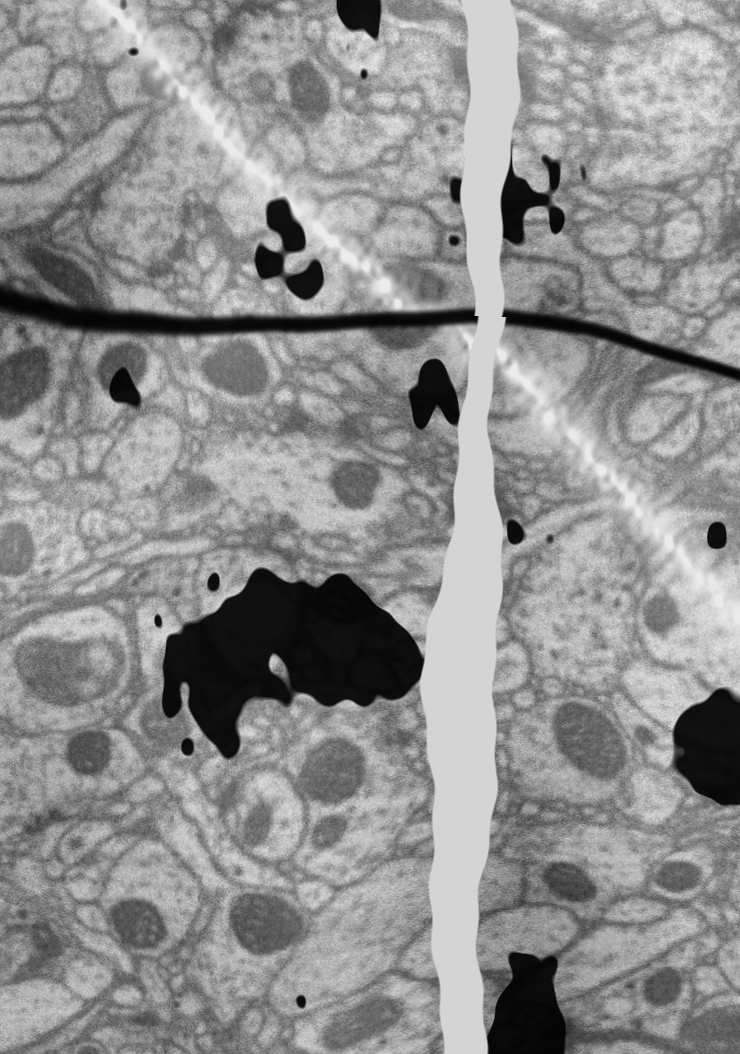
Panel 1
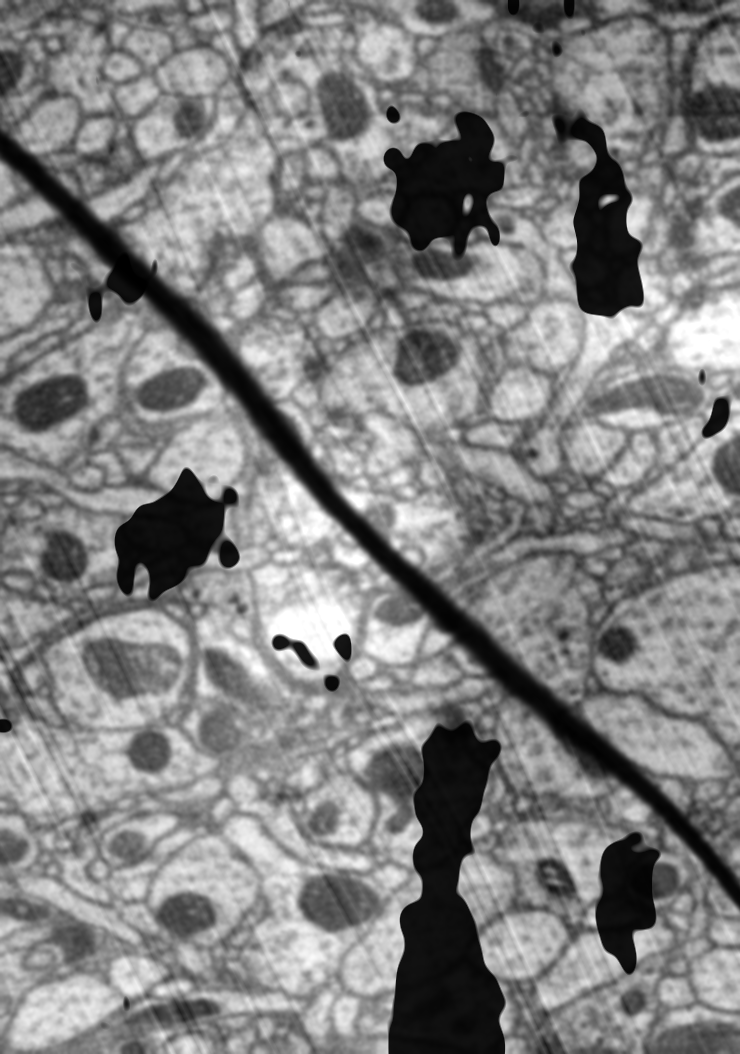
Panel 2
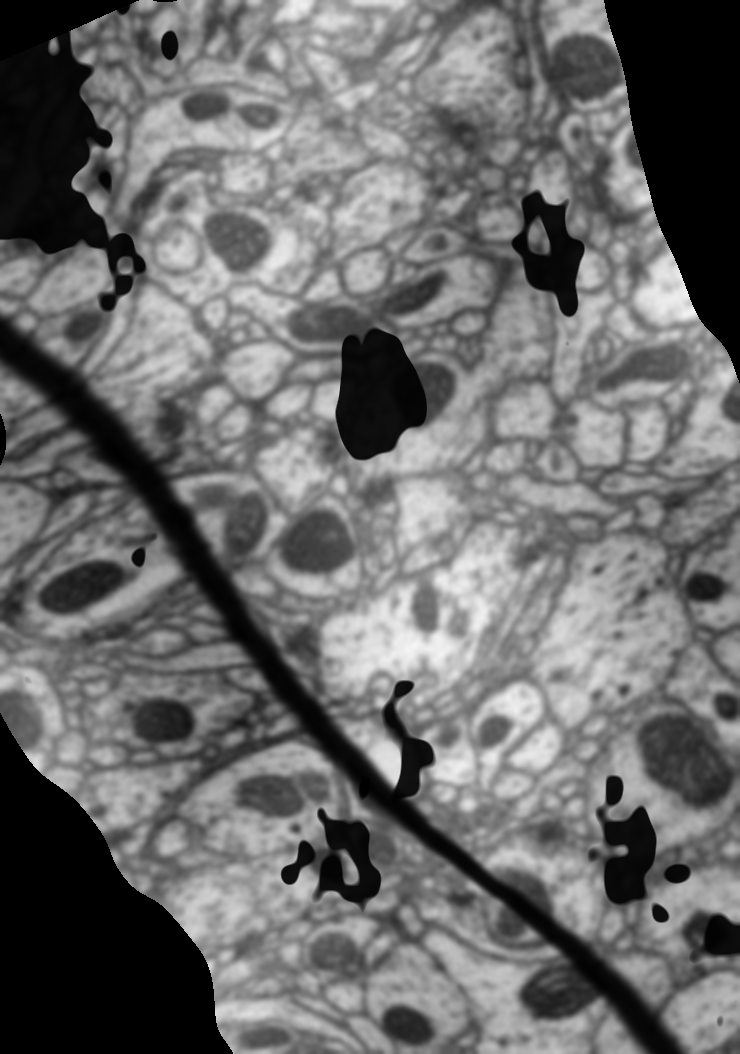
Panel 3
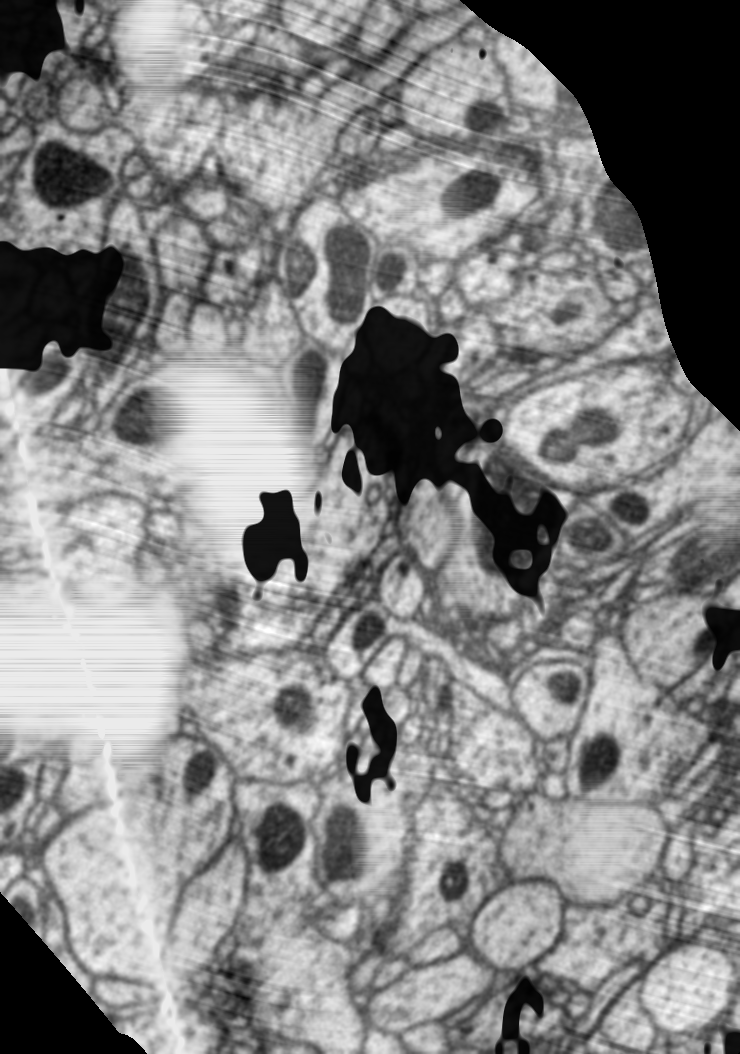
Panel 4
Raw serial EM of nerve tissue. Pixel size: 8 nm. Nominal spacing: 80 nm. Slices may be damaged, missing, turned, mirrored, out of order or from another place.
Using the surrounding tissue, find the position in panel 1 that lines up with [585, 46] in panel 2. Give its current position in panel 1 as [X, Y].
[644, 59]

